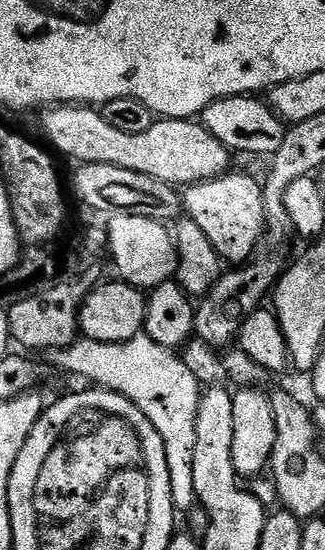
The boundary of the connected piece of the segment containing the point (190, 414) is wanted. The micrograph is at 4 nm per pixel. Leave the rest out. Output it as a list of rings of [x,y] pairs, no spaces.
[[[141,332],[129,342],[99,342],[80,336],[71,346],[62,348],[50,348],[43,351],[42,358],[48,366],[56,370],[69,370],[80,378],[85,378],[85,383],[95,384],[100,388],[107,388],[126,396],[126,400],[133,402],[150,424],[162,436],[162,444],[166,448],[166,464],[170,468],[170,492],[172,504],[177,511],[183,512],[191,506],[197,505],[194,492],[194,444],[196,443],[196,421],[198,420],[198,408],[202,387],[198,380],[194,380],[190,368],[186,368],[183,357],[175,350],[162,348],[162,344],[156,344],[148,335]]]

